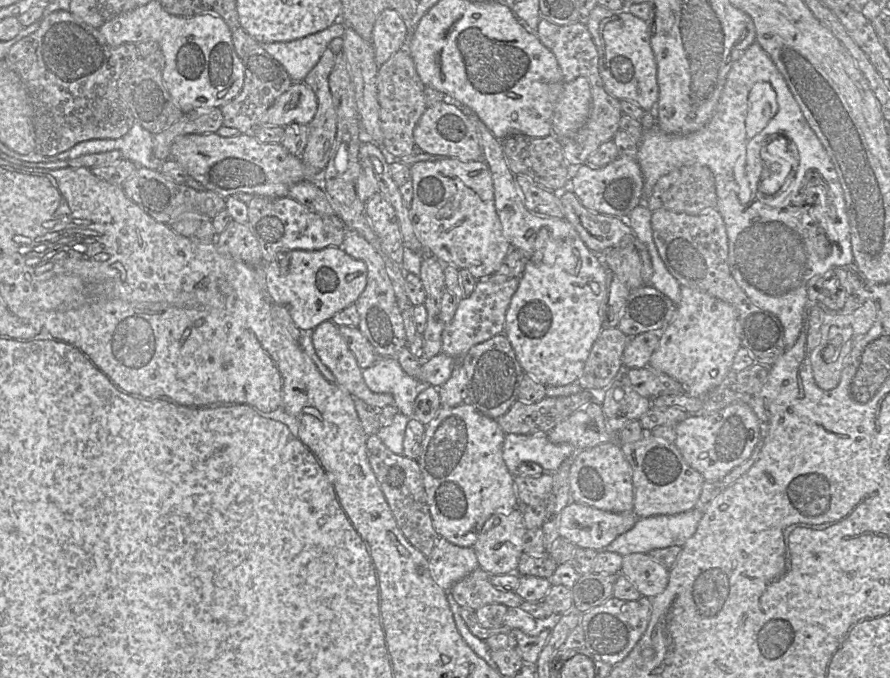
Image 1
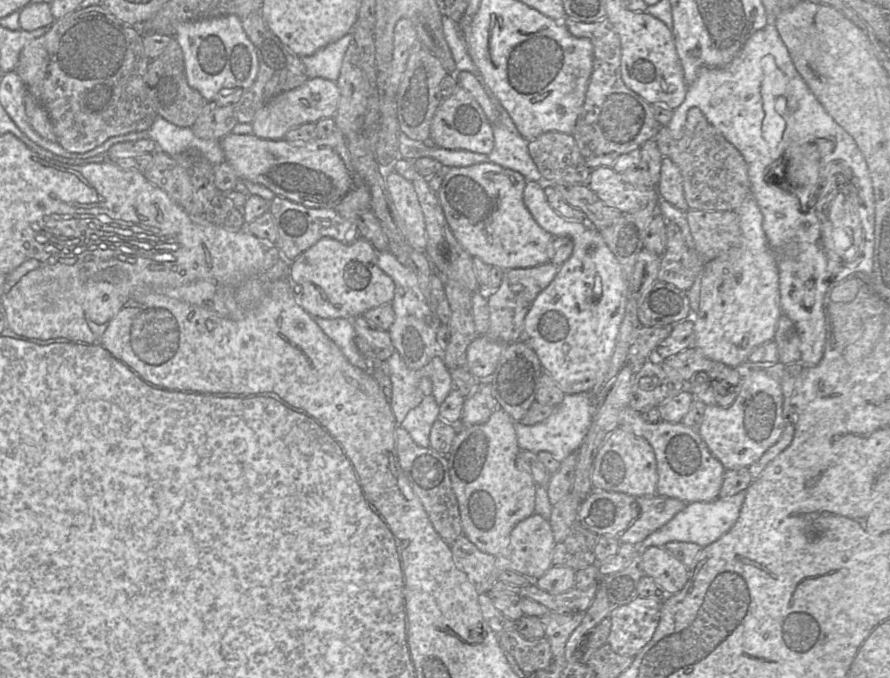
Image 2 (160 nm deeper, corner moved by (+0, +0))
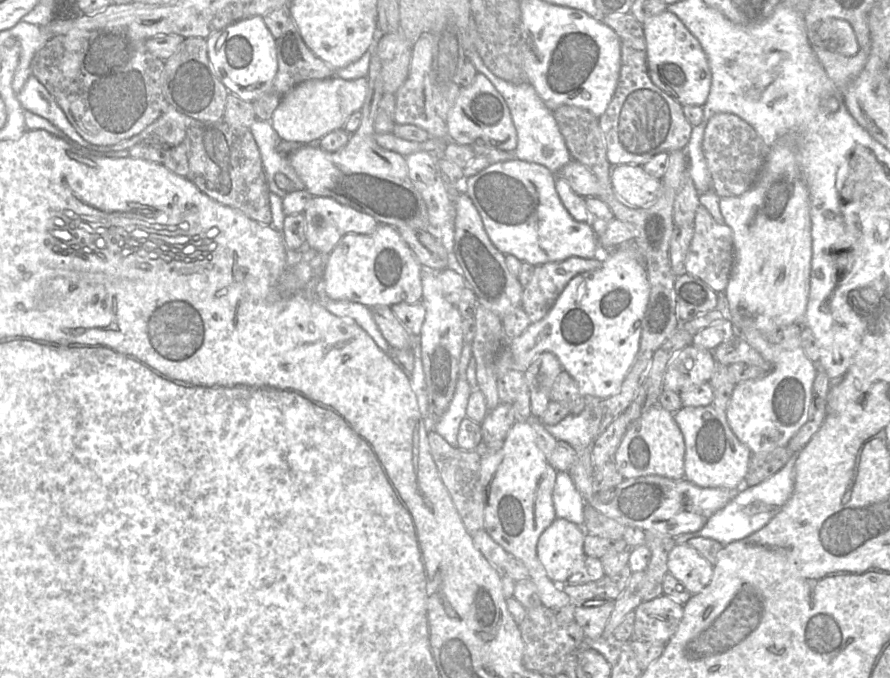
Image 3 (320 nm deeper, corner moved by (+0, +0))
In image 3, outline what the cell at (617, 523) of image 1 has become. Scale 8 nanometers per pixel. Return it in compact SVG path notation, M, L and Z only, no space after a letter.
M590 450L579 453L569 473L577 490L587 503L603 515L628 527L639 528L668 537L699 531L708 519L728 504L738 490L699 487L685 478L674 480L658 475L624 479L619 485L603 493L596 493L595 468Z

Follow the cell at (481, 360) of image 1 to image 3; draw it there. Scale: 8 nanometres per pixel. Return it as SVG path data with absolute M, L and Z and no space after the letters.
M549 352L539 354L524 372L530 396L531 414L540 417L547 409L557 376L563 371L558 358Z

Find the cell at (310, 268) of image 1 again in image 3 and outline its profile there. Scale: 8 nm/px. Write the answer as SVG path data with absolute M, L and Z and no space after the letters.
M380 224L369 234L342 237L327 256L321 291L333 300L346 300L369 308L399 303L419 303L422 299L423 266L397 228Z

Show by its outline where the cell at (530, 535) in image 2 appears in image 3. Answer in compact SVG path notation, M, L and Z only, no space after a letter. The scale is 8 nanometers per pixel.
M556 518L546 528L537 543L537 556L544 566L548 577L558 583L566 584L567 580L584 567L587 556L584 552L584 540L587 533L583 526L562 518Z

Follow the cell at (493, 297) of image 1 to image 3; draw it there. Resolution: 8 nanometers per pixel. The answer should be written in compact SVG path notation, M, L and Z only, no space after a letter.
M506 255L506 265L513 275L515 275L522 285L522 300L520 309L528 316L533 324L544 318L556 300L563 292L567 284L578 274L599 269L602 261L595 258L571 257L560 262L550 262L544 264L523 264L515 256Z

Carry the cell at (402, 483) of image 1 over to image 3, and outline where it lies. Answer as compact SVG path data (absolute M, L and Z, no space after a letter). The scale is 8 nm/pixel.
M430 431L429 446L440 477L447 488L466 530L471 534L483 528L484 512L487 504L486 492L480 482L480 463L483 451L468 451L451 445L442 436Z

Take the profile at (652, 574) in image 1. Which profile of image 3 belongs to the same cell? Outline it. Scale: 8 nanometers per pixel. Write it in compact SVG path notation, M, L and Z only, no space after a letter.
M687 544L676 545L668 555L668 573L692 594L700 593L710 583L714 564Z

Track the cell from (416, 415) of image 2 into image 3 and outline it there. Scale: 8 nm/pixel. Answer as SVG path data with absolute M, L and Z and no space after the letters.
M465 343L460 360L460 377L456 392L445 413L434 422L431 429L451 445L457 444L459 424L461 420L465 419L464 409L469 394L472 392L472 387L466 378L466 369L471 360L471 356L470 343Z

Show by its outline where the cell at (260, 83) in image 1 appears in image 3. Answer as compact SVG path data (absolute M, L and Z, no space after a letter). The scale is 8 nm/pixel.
M278 9L264 15L263 20L275 40L278 70L270 88L252 104L256 119L270 121L275 109L292 88L309 80L334 77L335 69L331 68L308 48L296 24L291 24L291 30L286 28L284 14L278 15Z

